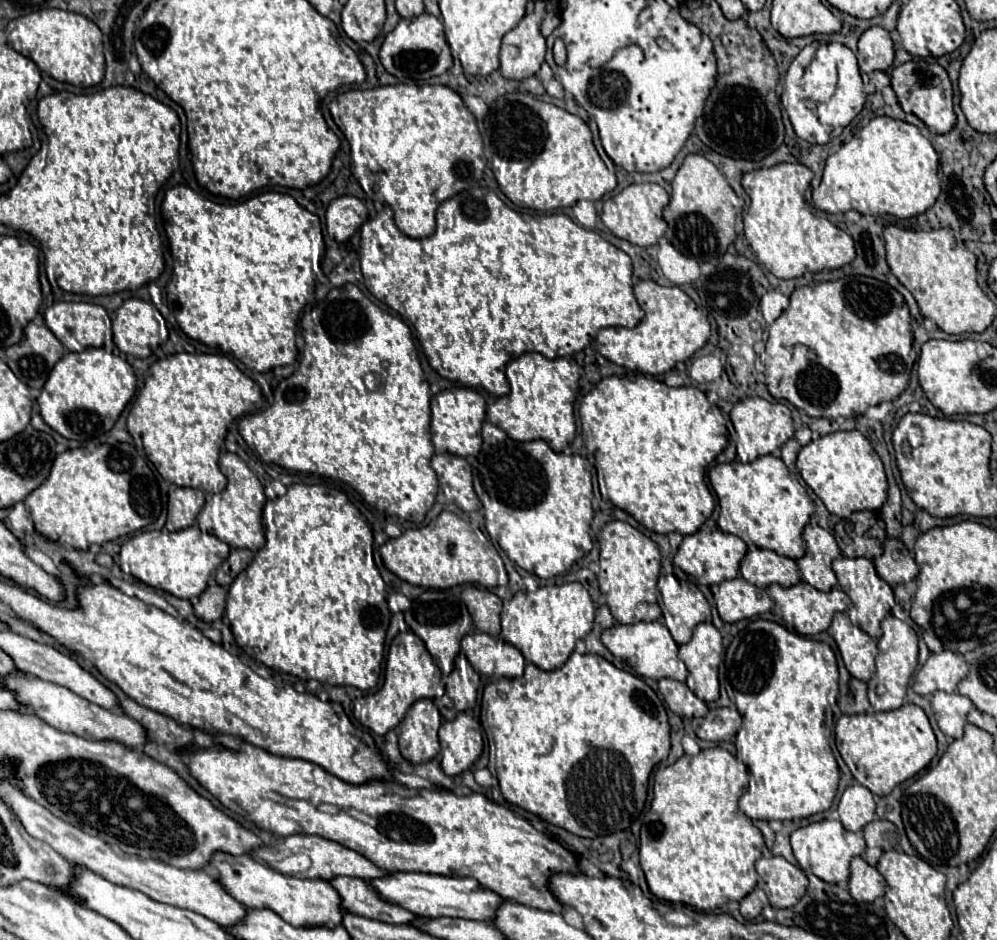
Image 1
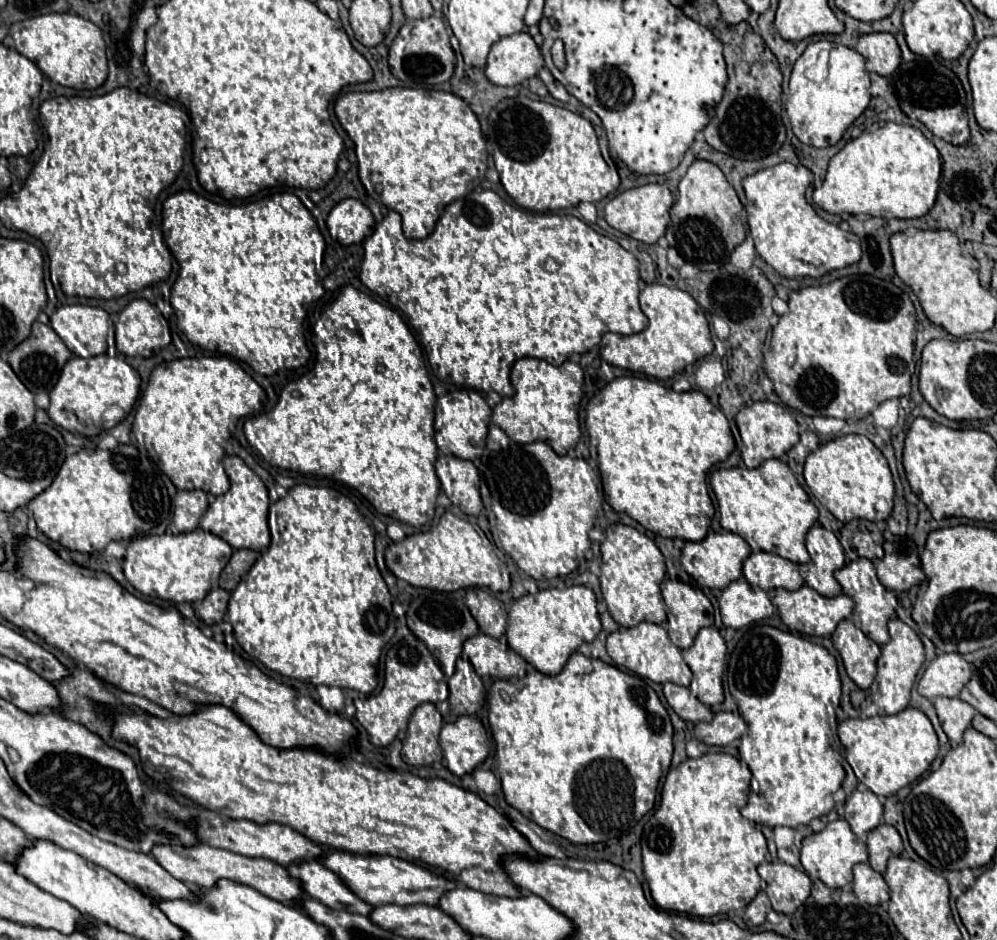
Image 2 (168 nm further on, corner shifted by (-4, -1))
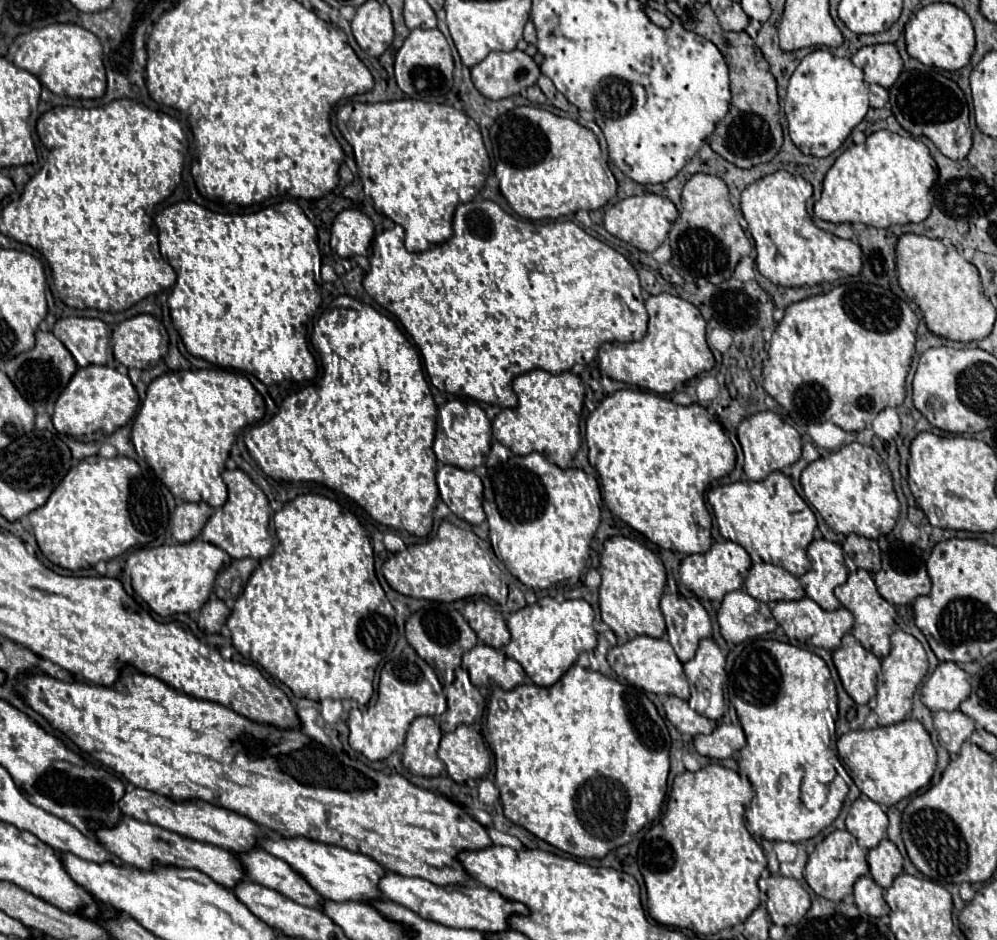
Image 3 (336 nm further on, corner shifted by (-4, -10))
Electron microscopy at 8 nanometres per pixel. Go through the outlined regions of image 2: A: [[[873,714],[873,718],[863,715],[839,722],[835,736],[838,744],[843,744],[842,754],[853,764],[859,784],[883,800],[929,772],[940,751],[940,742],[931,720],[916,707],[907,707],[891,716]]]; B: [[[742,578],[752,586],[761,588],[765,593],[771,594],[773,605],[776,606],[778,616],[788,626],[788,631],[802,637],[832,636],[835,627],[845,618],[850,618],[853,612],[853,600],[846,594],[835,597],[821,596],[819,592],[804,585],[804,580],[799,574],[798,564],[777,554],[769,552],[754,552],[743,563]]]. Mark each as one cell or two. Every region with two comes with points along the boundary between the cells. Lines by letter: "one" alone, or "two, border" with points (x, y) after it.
A: one
B: two, border (803, 585), (796, 589), (776, 587), (770, 593)

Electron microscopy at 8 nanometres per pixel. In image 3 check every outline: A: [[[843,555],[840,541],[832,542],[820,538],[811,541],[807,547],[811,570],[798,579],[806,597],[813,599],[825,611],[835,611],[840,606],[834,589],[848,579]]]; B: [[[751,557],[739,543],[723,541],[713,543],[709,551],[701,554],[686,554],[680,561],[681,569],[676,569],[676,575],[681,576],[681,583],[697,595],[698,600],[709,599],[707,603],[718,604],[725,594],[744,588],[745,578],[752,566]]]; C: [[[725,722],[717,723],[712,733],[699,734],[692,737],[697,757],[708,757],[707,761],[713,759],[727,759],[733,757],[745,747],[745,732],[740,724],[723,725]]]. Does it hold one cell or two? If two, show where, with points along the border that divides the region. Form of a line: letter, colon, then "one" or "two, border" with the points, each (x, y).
A: one
B: one
C: one

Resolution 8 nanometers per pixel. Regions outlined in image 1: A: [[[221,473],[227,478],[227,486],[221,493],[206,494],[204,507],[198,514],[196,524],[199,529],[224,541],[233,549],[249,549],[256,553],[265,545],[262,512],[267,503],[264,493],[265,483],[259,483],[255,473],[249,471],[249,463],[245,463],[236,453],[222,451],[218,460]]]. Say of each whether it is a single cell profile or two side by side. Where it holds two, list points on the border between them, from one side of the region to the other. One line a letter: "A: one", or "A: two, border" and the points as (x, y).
A: one

